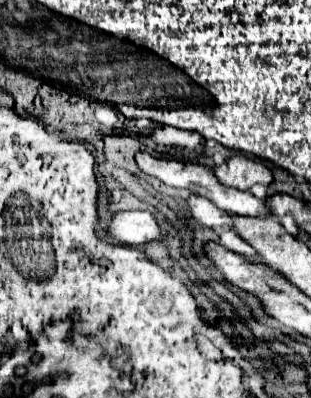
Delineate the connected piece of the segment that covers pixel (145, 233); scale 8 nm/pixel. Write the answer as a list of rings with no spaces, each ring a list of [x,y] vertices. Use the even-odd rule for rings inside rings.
[[[116,212],[108,228],[110,236],[126,246],[142,246],[166,236],[152,212]]]

